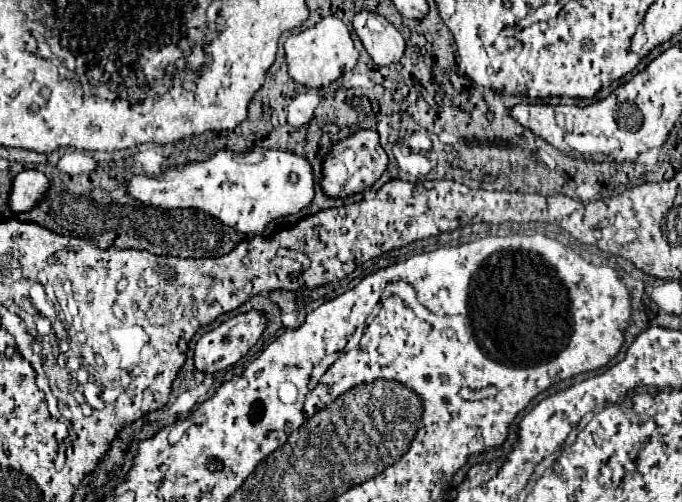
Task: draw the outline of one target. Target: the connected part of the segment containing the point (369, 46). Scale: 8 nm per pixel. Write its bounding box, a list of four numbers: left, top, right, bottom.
[354,10,406,64]

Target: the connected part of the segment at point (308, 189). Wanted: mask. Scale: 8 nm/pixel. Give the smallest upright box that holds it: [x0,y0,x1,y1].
[126,150,314,234]

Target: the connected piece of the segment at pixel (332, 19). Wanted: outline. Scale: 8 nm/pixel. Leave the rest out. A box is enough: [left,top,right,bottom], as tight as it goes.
[284,16,358,88]

